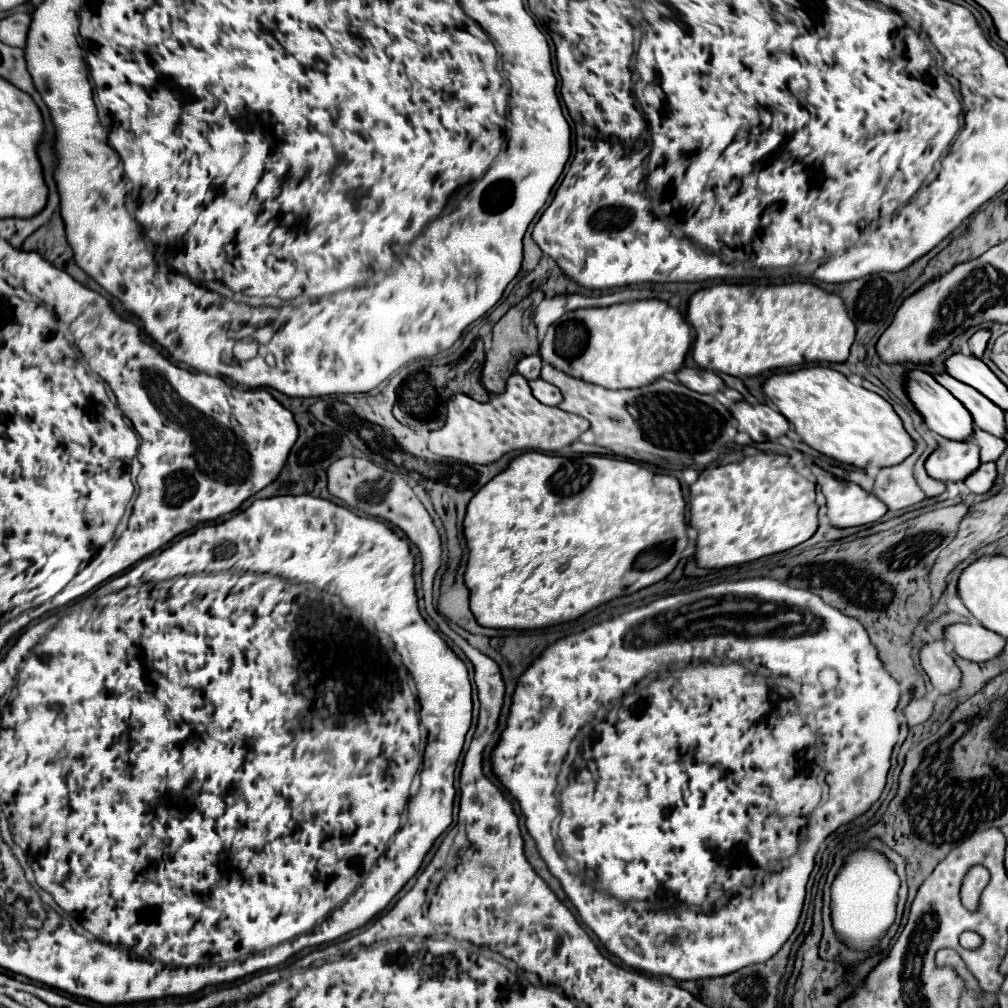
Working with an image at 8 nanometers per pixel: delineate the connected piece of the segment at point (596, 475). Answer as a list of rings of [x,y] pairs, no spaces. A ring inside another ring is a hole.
[[[524,452],[520,456],[516,456],[510,466],[500,472],[496,478],[492,478],[480,492],[476,492],[476,496],[470,500],[468,510],[466,510],[466,518],[464,518],[464,534],[468,540],[468,548],[470,548],[470,556],[468,556],[468,566],[466,566],[466,586],[470,590],[470,610],[476,616],[480,626],[486,628],[516,628],[516,630],[534,630],[534,628],[546,628],[546,626],[554,626],[554,624],[562,624],[562,622],[570,622],[576,620],[578,616],[582,616],[584,612],[614,600],[616,596],[626,596],[626,594],[634,594],[640,588],[652,586],[660,580],[664,580],[680,562],[680,554],[688,544],[688,536],[686,536],[686,522],[684,522],[684,512],[686,512],[686,500],[682,496],[682,488],[680,488],[680,480],[668,474],[656,474],[652,470],[646,470],[642,466],[638,466],[636,462],[630,460],[618,460],[618,458],[606,458],[606,456],[596,456],[596,454],[578,454],[572,458],[564,458],[564,456],[550,456],[550,454],[542,454],[542,452]],[[662,542],[674,542],[674,554],[668,558],[668,562],[656,566],[656,568],[636,568],[636,558]]]

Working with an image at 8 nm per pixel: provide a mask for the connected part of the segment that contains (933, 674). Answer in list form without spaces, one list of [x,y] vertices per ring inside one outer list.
[[[930,642],[920,652],[920,664],[928,674],[932,686],[942,694],[952,694],[962,684],[962,672],[954,660],[944,650],[944,642]]]

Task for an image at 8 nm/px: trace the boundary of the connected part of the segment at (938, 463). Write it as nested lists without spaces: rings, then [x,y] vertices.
[[[940,438],[942,448],[926,460],[926,470],[940,482],[964,482],[980,468],[980,448],[974,442],[952,442]]]

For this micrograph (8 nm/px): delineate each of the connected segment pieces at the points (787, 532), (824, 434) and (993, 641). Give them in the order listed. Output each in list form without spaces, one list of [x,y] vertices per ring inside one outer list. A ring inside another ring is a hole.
[[[760,452],[742,462],[704,470],[690,486],[690,514],[690,524],[698,530],[696,564],[702,568],[728,568],[790,550],[812,538],[818,530],[816,484],[798,474],[786,456],[770,456]]]
[[[812,366],[774,374],[764,382],[764,394],[778,406],[780,414],[788,418],[808,446],[838,462],[856,468],[866,468],[868,464],[888,468],[916,452],[916,442],[904,430],[904,422],[892,404],[876,392],[852,384],[832,368]]]
[[[952,624],[944,630],[958,656],[972,662],[988,662],[1004,652],[1006,640],[980,624]]]

